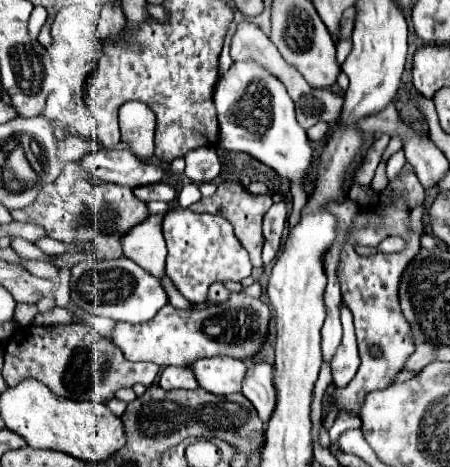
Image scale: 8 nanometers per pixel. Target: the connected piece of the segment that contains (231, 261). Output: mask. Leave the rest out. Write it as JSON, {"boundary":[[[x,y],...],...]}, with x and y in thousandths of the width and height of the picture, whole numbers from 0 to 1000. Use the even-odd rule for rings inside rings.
{"boundary":[[[380,445],[362,467],[362,505],[371,518],[371,570],[367,582],[384,600],[389,617],[429,651],[447,651],[460,638],[460,621],[473,604],[536,604],[558,591],[558,561],[549,535],[531,522],[513,480],[496,463],[433,458],[416,445]]]}

